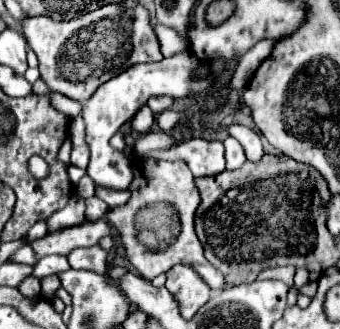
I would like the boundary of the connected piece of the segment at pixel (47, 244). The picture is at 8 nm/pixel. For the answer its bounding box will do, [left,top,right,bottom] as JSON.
[24,219,112,259]

